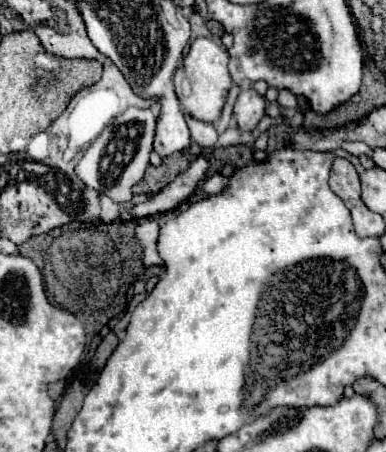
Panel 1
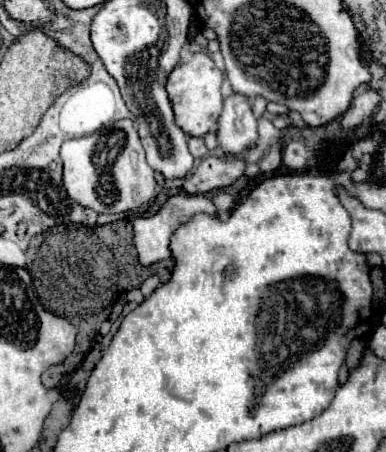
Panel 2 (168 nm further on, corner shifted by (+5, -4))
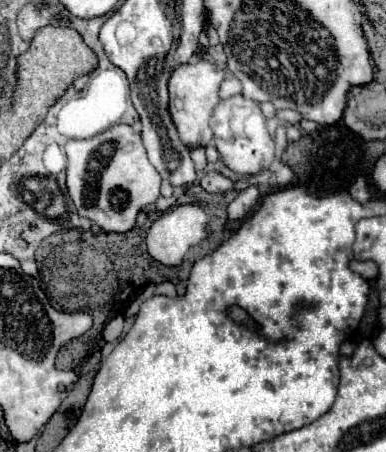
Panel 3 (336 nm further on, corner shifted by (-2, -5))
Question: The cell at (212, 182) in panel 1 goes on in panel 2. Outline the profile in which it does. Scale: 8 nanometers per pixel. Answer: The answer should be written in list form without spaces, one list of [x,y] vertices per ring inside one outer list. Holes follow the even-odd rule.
[[[218,191],[218,193],[212,197],[212,203],[216,205],[216,209],[218,209],[220,213],[226,213],[226,211],[232,207],[234,197],[232,197],[232,195],[228,195],[226,191]]]

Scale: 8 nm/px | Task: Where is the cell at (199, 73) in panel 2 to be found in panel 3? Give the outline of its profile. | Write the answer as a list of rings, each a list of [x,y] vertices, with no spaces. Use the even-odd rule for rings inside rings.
[[[199,60],[197,64],[183,64],[177,66],[169,78],[169,114],[171,120],[179,132],[179,138],[187,148],[205,148],[211,138],[211,112],[215,104],[221,100],[219,98],[219,84],[225,78],[225,70],[221,70],[217,64],[211,64],[207,60]]]

